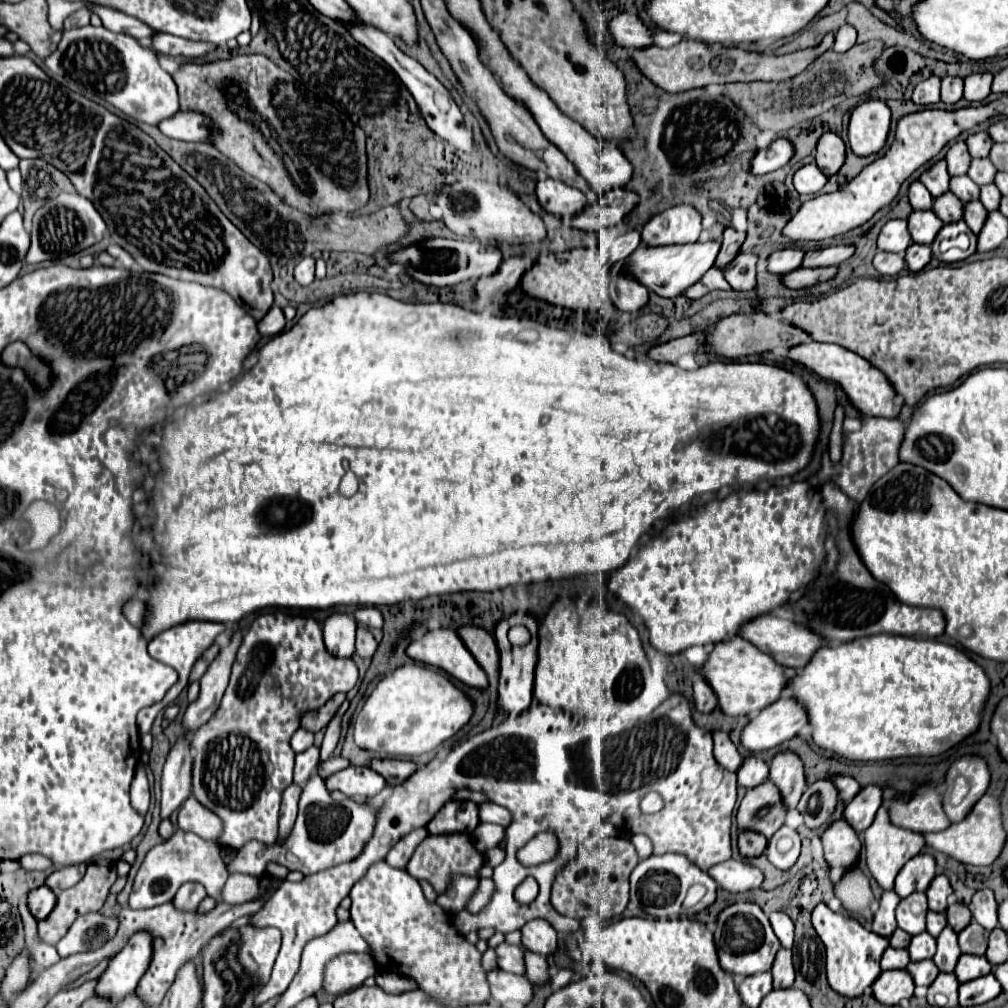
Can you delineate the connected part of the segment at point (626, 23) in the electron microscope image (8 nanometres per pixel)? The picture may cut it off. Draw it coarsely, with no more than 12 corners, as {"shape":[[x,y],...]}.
{"shape":[[632,13],[608,23],[618,47],[648,47],[652,31]]}

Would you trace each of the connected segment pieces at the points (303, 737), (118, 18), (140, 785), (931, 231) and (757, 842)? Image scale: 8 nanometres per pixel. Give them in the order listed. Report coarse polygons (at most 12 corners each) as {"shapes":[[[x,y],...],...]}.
{"shapes":[[[298,729],[292,735],[292,749],[306,751],[314,743],[314,733]],[[98,5],[104,27],[136,39],[154,33],[146,23]],[[142,761],[130,786],[130,800],[142,815],[150,805],[148,763]],[[930,209],[908,215],[914,243],[930,245],[944,223]],[[754,831],[738,835],[738,851],[742,857],[760,857],[768,839]]]}

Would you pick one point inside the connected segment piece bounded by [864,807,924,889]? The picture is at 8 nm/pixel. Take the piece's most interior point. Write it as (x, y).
(887, 847)

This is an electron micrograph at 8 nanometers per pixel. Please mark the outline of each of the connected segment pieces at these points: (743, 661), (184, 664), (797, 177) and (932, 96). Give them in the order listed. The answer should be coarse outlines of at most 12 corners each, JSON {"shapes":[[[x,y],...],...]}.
{"shapes":[[[740,637],[700,669],[726,715],[774,703],[794,669]],[[186,621],[152,637],[148,653],[174,667],[176,685],[138,713],[140,733],[188,685],[192,665],[224,625]],[[814,163],[792,175],[798,193],[810,195],[824,187],[828,177]],[[940,77],[916,85],[912,101],[930,105],[940,101]]]}

